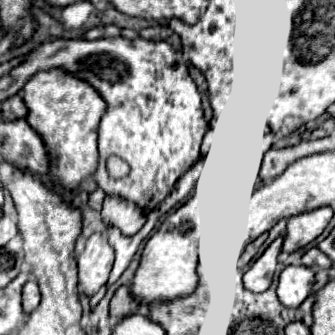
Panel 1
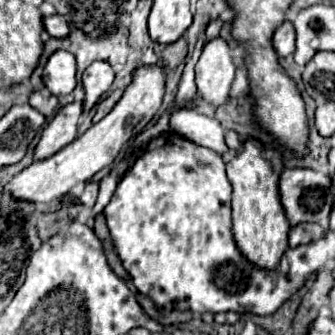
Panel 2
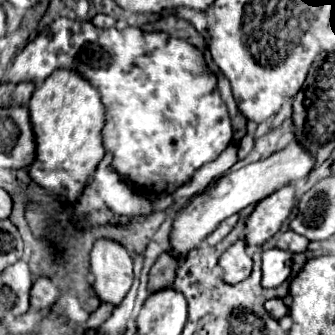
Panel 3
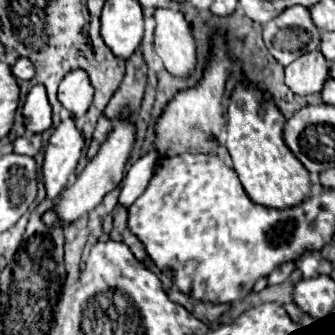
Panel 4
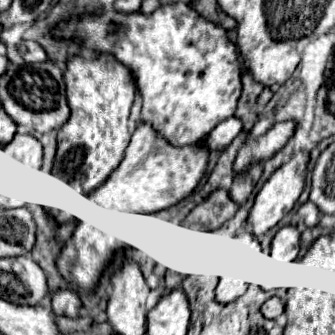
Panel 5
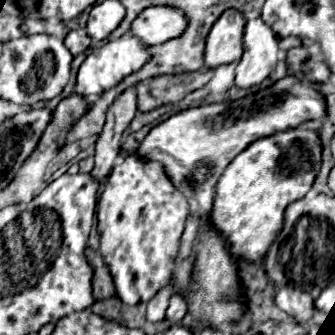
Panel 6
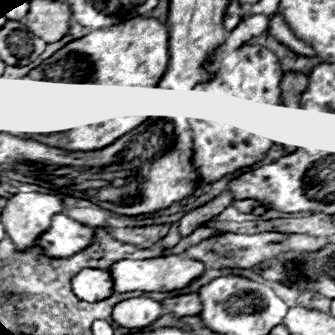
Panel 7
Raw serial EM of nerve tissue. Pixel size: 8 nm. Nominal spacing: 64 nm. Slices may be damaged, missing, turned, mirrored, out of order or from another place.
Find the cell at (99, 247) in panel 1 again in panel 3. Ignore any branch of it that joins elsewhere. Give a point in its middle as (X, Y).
(111, 262)

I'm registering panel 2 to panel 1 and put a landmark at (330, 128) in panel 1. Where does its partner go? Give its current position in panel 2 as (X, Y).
(30, 228)

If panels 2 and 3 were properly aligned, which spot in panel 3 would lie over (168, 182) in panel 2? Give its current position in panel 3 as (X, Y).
(170, 148)

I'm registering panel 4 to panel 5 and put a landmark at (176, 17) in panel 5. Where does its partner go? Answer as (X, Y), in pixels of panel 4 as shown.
(231, 284)

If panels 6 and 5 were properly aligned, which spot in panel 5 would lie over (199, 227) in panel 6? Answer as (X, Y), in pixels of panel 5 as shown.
(132, 90)

